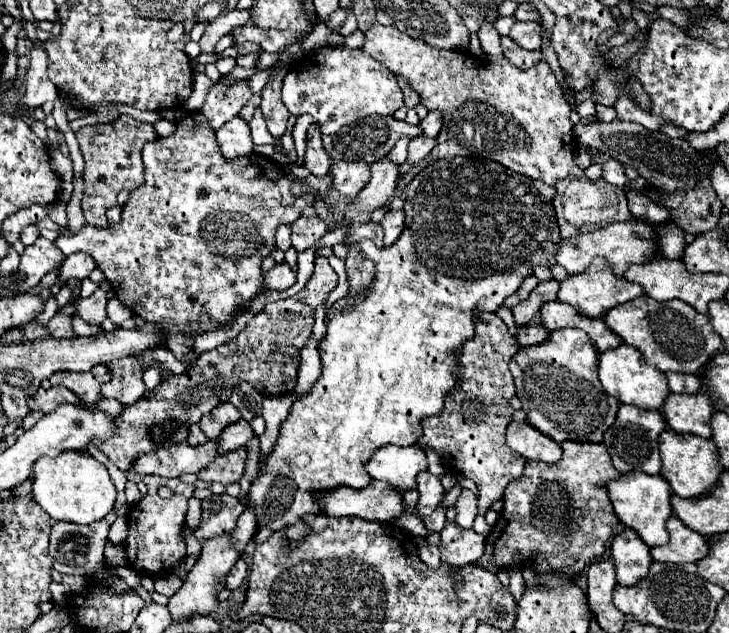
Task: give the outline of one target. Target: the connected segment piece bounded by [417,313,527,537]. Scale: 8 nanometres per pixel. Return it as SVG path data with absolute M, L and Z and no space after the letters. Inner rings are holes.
M495 313L475 315L475 335L463 343L459 353L459 379L445 397L443 413L425 419L423 437L417 441L423 449L433 447L437 455L453 471L463 473L479 487L479 515L473 529L487 537L491 527L485 523L485 513L491 503L503 497L509 481L521 477L527 459L515 453L505 441L505 429L511 423L513 407L509 399L515 395L513 377L509 371L511 355L519 349L517 339L511 337L509 327Z

